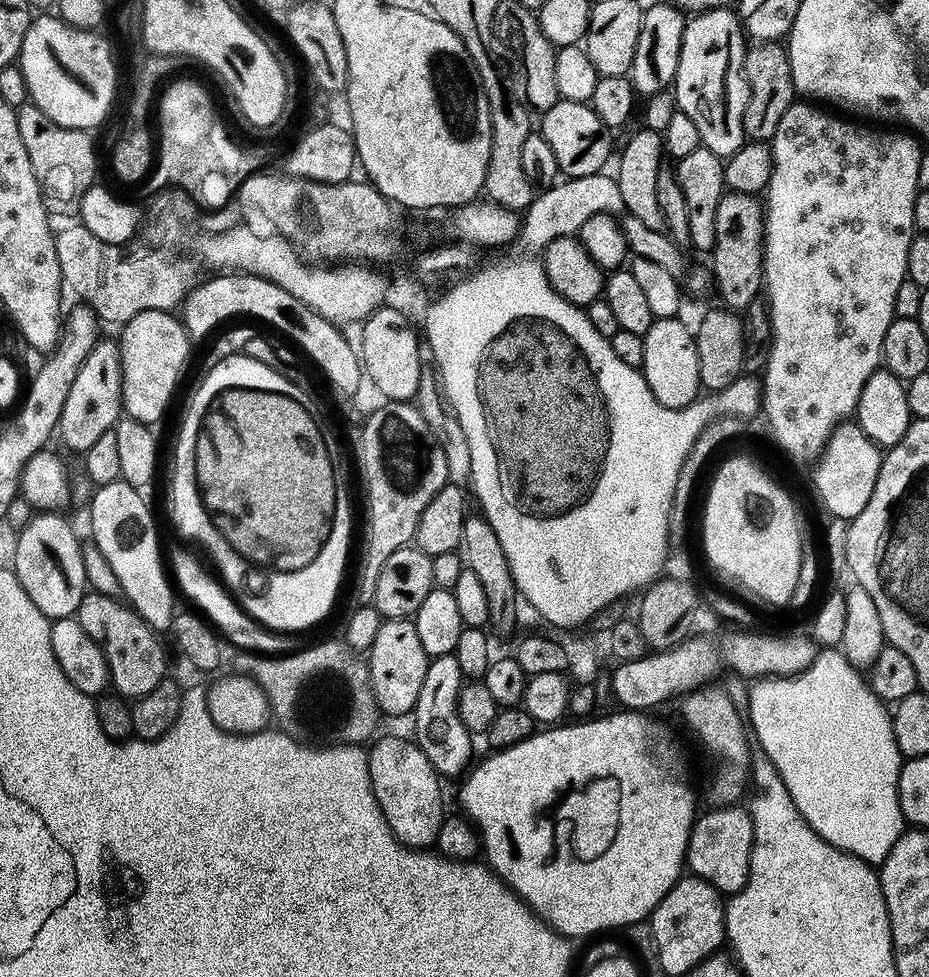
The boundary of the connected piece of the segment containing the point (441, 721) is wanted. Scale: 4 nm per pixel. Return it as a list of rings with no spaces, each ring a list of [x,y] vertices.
[[[454,654],[433,657],[428,663],[421,693],[412,711],[415,716],[415,741],[436,772],[444,778],[459,777],[471,765],[473,737],[463,724],[458,710],[458,698],[463,685],[461,666]]]

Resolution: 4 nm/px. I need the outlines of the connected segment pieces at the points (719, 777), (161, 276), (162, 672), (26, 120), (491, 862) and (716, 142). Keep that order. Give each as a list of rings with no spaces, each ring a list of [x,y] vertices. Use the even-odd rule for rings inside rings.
[[[709,682],[703,688],[696,688],[679,703],[680,716],[684,719],[685,726],[696,735],[697,742],[712,759],[712,777],[704,788],[704,796],[712,808],[726,808],[739,805],[749,791],[753,749],[748,748],[750,732],[741,709],[740,712],[736,709],[731,694],[718,685],[719,683]]]
[[[72,223],[69,228],[64,228],[61,232],[59,229],[55,233],[60,278],[66,285],[67,291],[69,288],[76,295],[77,301],[87,304],[105,325],[122,326],[127,320],[134,318],[134,314],[142,310],[166,312],[179,309],[184,297],[198,283],[196,268],[191,264],[187,255],[182,254],[179,260],[168,260],[168,256],[130,258],[128,251],[121,245],[102,242],[102,238],[94,238],[94,234],[90,234],[90,230],[86,230],[84,224]]]
[[[85,591],[75,614],[76,621],[98,642],[108,663],[108,679],[111,687],[124,698],[135,698],[150,694],[158,682],[169,675],[168,656],[164,644],[159,640],[157,629],[153,628],[136,613],[123,599],[115,600],[106,594]]]
[[[25,102],[16,108],[18,130],[22,134],[22,142],[26,146],[26,154],[30,154],[30,166],[34,166],[34,178],[38,178],[38,186],[42,194],[42,202],[53,217],[75,217],[80,210],[80,203],[88,188],[97,183],[96,180],[96,148],[87,131],[83,128],[67,128],[58,126],[38,105]]]
[[[617,711],[613,716],[600,716],[597,720],[584,718],[579,722],[572,722],[576,724],[548,726],[543,729],[545,732],[536,730],[517,744],[493,751],[490,754],[493,756],[486,757],[463,777],[464,785],[460,788],[463,815],[475,825],[479,833],[482,856],[488,867],[502,877],[508,887],[514,889],[541,920],[545,920],[554,931],[565,938],[592,936],[595,932],[606,931],[607,928],[624,930],[639,920],[647,921],[658,902],[666,898],[666,894],[680,880],[686,868],[688,839],[698,809],[696,796],[688,785],[688,768],[684,765],[684,756],[680,753],[671,730],[662,721],[655,720],[652,714],[645,714],[643,711]]]
[[[731,7],[693,15],[685,23],[681,39],[680,61],[674,81],[675,107],[694,122],[701,145],[714,150],[714,154],[722,158],[734,155],[746,143],[742,126],[748,97],[748,80],[744,77],[744,40],[746,33],[741,17]]]

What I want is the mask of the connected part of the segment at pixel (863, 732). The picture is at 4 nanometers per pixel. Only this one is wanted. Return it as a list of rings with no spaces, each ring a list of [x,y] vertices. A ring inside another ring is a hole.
[[[825,647],[817,651],[805,672],[757,679],[748,696],[746,716],[755,743],[757,740],[770,758],[805,822],[835,848],[878,866],[906,828],[898,798],[902,757],[894,738],[889,705],[874,695],[869,681],[860,676],[863,675],[844,657],[843,651]]]

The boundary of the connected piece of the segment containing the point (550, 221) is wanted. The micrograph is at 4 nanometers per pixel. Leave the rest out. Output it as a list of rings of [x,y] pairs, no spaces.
[[[608,174],[564,178],[541,192],[544,193],[541,196],[539,193],[523,213],[518,235],[519,242],[536,250],[543,250],[547,244],[554,242],[554,238],[576,236],[582,222],[586,222],[586,218],[594,218],[594,214],[605,212],[608,216],[619,217],[624,212],[622,190],[618,190],[615,179]]]

